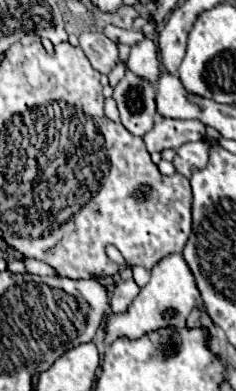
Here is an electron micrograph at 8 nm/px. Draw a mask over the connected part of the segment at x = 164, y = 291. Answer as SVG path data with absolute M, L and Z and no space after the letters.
M169 254L163 260L157 262L157 266L151 270L151 280L145 288L141 288L139 296L131 304L131 310L127 314L109 314L107 318L107 338L105 342L111 344L119 336L127 338L139 338L151 330L159 330L163 326L179 326L187 320L193 306L201 298L195 276L191 268L187 266L183 254Z

